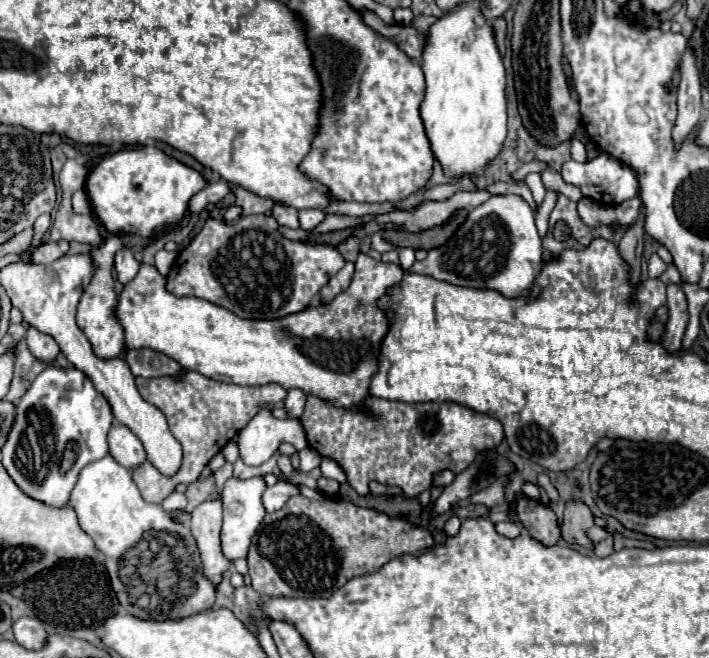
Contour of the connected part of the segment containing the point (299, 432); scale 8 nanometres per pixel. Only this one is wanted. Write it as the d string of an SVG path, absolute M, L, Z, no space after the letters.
M270 409L258 411L258 415L240 431L240 457L246 465L262 465L280 447L280 443L292 443L298 451L308 447L304 441L304 429L298 419L276 419Z

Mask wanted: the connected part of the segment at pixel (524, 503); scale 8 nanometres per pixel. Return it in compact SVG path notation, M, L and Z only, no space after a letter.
M520 497L514 517L524 523L524 527L536 537L544 541L544 545L554 545L560 539L560 527L556 523L556 515L548 505L532 501L528 497Z

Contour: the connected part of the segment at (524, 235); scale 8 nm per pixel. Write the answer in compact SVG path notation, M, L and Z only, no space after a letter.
M492 195L486 203L478 205L468 213L468 219L458 227L458 231L436 249L428 251L428 257L424 261L416 261L412 265L412 273L430 275L438 281L446 281L450 285L458 287L472 287L472 289L494 289L504 297L522 297L528 295L534 277L542 271L544 259L542 259L542 239L534 225L534 211L530 205L516 197L516 195Z

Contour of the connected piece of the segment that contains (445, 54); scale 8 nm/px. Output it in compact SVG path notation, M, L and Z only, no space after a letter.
M480 1L460 3L460 5L456 7L456 11L448 11L448 13L444 13L442 17L436 19L436 23L430 25L428 35L426 35L426 45L424 45L424 51L422 51L422 71L424 71L424 77L426 77L426 97L424 97L422 105L420 105L420 115L422 115L424 127L426 127L426 133L428 133L428 139L430 139L434 157L442 163L446 175L450 175L450 177L480 175L482 169L484 169L484 165L490 163L490 161L500 153L502 143L504 143L504 139L506 139L506 73L504 73L502 57L500 57L498 47L496 47L494 27L492 27L492 23L482 15Z

